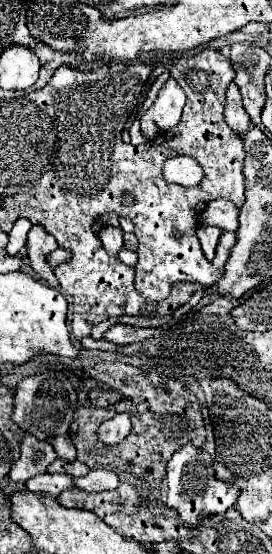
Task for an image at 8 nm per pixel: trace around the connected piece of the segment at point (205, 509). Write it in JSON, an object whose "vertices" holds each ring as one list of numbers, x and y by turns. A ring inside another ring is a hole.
{"vertices":[[182,446,170,458,166,480,168,480,166,506,176,508,180,518,188,526,198,526,200,516,226,512,230,506,236,504,236,498,238,498,238,486,228,484,224,480,218,480,216,472,212,468,212,456,198,446]]}

